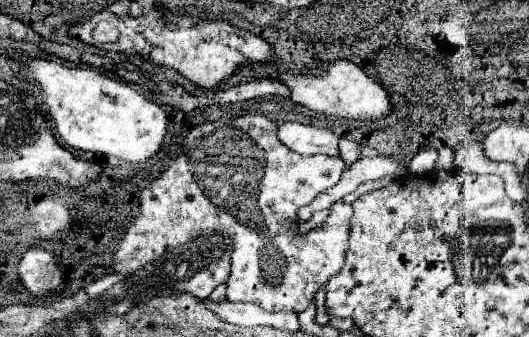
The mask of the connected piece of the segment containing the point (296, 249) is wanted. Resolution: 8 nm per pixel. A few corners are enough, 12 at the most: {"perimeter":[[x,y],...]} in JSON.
{"perimeter":[[275,121],[201,123],[141,189],[113,271],[233,241],[229,301],[303,311],[345,263],[352,206],[301,235],[345,161]]}

